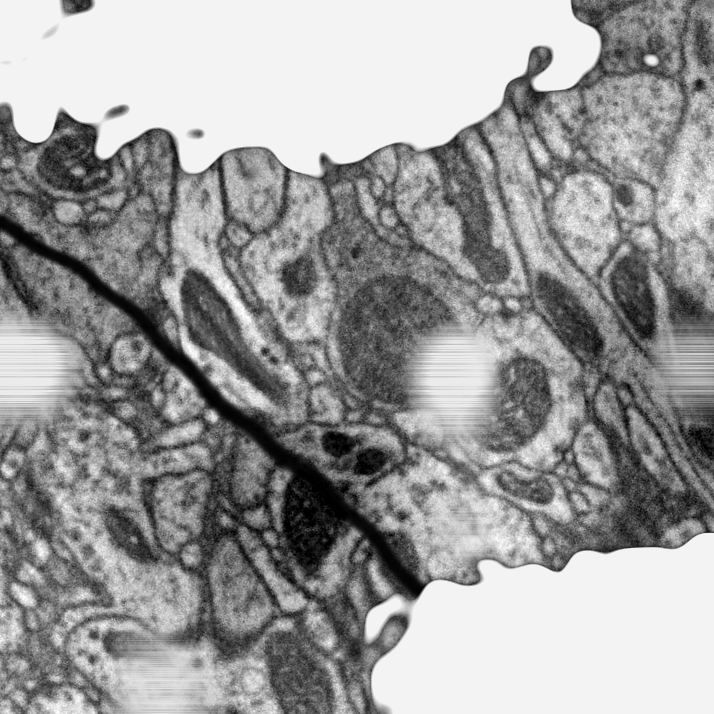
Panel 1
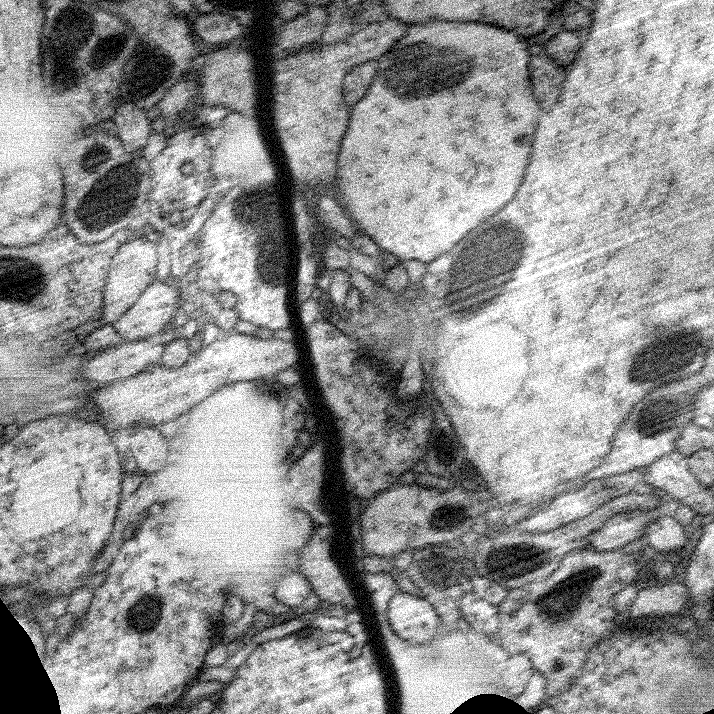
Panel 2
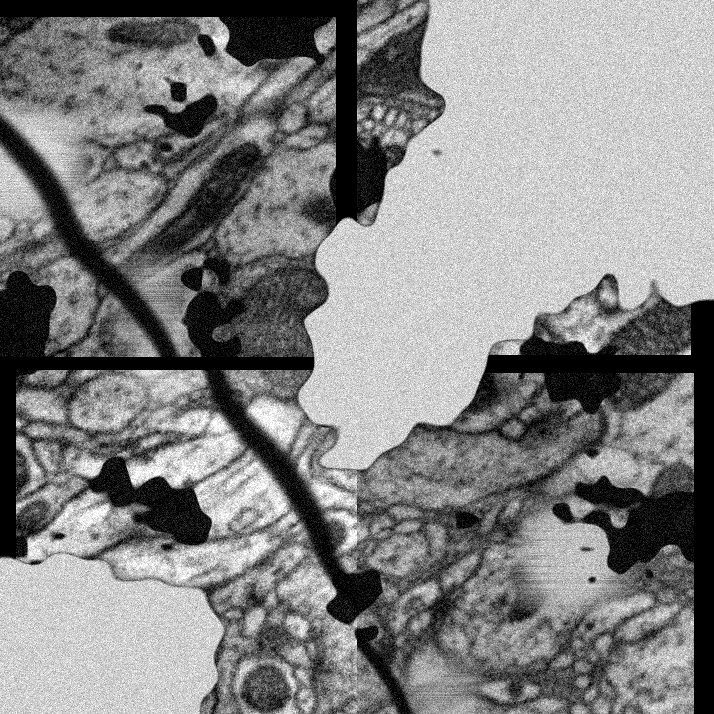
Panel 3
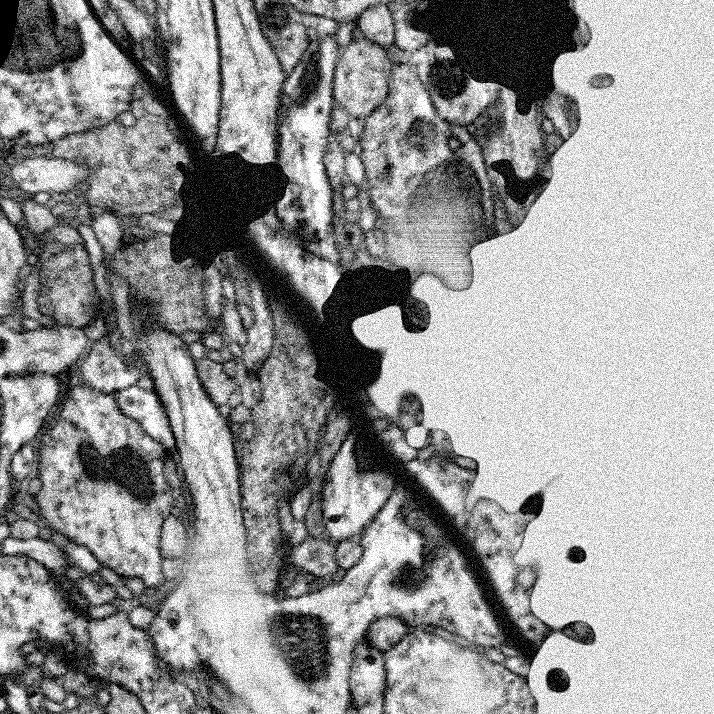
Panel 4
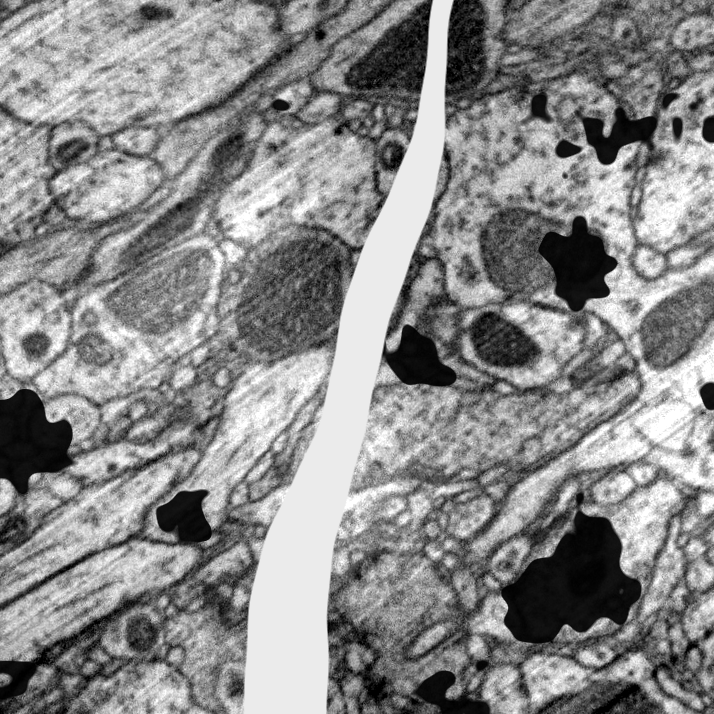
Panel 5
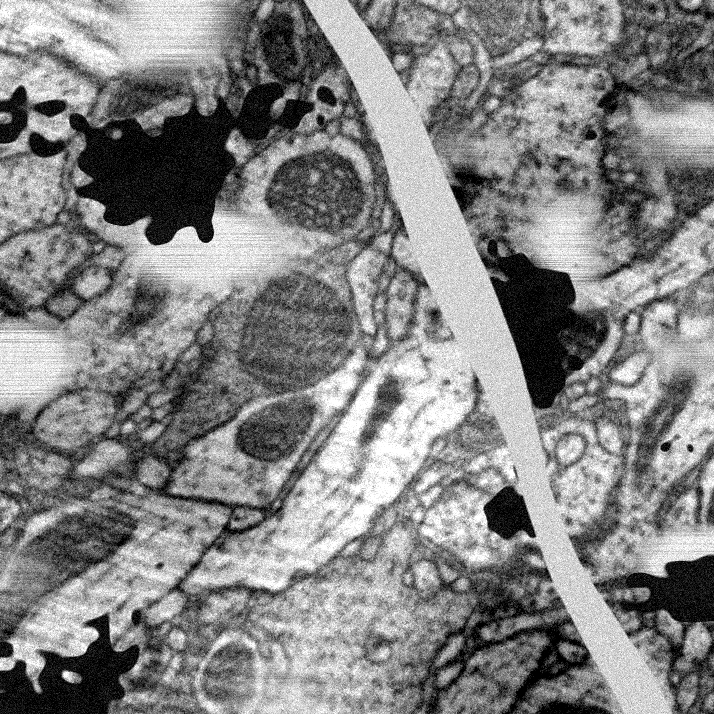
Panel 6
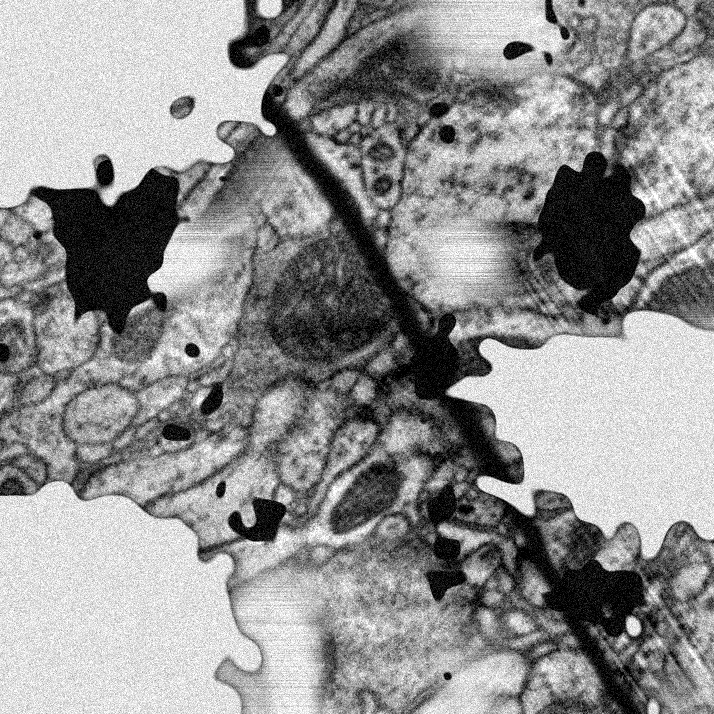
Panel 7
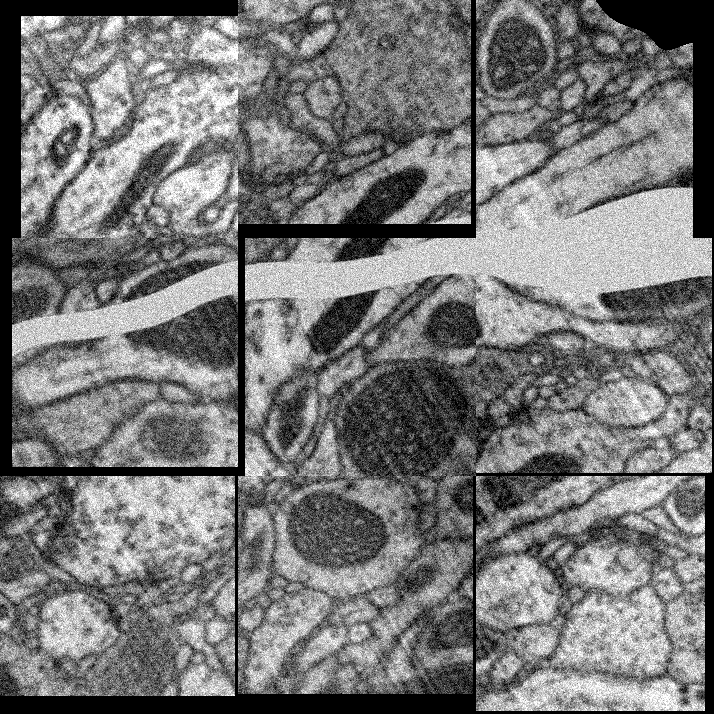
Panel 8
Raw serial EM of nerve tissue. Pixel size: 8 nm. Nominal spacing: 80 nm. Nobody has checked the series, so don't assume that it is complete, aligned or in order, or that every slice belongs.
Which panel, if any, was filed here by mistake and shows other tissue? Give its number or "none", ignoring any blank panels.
2

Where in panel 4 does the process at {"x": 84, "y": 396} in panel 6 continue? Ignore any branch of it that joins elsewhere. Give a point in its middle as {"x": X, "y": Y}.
{"x": 362, "y": 73}

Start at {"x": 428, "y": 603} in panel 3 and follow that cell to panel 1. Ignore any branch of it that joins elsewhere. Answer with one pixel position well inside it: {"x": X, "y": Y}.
{"x": 129, "y": 353}

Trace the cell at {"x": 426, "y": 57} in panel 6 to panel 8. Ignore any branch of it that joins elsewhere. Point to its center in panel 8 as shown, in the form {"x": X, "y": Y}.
{"x": 253, "y": 572}

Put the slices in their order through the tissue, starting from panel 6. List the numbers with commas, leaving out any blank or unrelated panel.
6, 8, 1, 7, 3, 5, 4

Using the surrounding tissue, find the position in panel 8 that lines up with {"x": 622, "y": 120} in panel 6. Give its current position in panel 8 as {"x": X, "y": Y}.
{"x": 59, "y": 517}

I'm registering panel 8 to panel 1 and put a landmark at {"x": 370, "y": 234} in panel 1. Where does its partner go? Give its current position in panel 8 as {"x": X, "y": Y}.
{"x": 495, "y": 386}

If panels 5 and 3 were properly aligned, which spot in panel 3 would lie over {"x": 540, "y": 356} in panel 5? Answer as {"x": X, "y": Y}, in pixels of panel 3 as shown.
{"x": 483, "y": 394}

